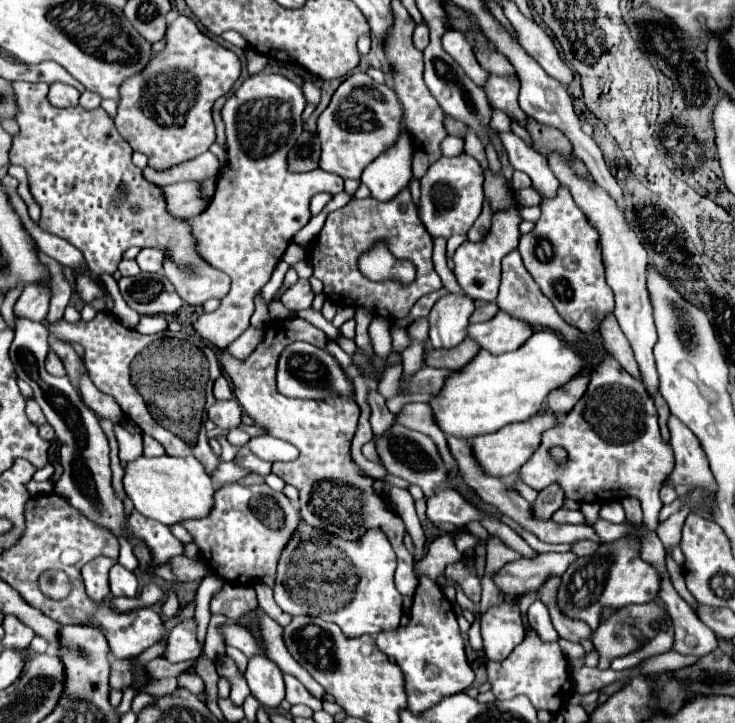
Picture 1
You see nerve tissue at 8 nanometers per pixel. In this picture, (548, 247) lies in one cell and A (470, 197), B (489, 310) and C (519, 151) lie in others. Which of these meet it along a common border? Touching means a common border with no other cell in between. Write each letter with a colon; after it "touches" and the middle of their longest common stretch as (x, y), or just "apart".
A: apart
B: apart
C: touches (554, 196)

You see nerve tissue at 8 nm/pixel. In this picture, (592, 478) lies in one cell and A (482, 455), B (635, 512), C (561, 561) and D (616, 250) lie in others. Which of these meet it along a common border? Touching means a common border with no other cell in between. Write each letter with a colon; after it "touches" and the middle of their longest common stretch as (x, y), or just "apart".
A: touches (539, 443)
B: touches (640, 505)
C: apart
D: touches (644, 387)

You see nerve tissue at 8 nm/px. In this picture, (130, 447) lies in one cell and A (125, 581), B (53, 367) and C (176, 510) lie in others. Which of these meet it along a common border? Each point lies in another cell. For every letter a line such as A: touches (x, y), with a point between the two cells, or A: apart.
A: apart
B: apart
C: touches (134, 459)

